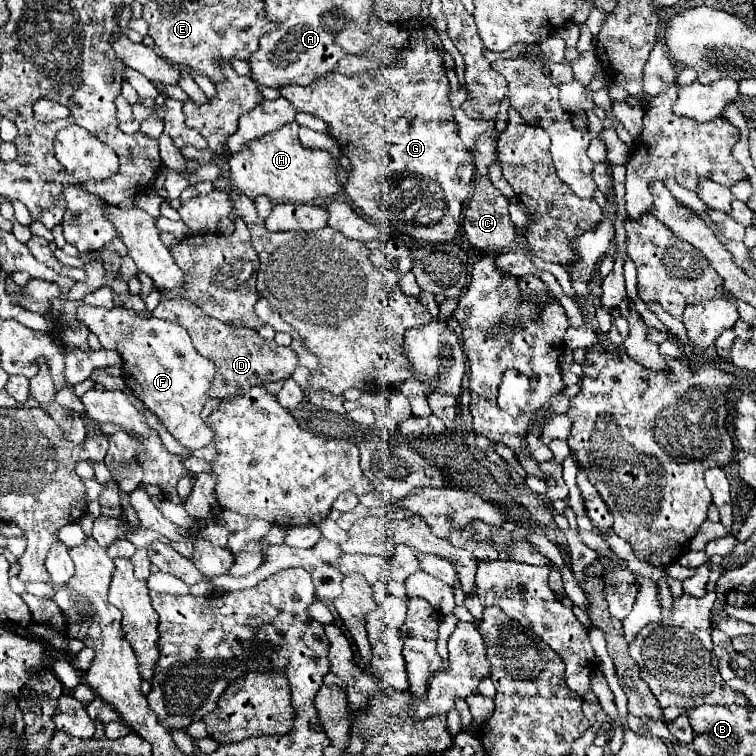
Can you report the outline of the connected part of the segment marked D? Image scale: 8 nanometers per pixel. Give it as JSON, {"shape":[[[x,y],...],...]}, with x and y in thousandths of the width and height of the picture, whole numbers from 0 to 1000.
{"shape":[[[249,396],[212,398],[212,403],[204,409],[204,417],[212,419],[212,422],[230,425],[230,427],[246,433],[259,464],[267,472],[278,475],[288,485],[275,525],[299,528],[299,525],[307,525],[307,522],[325,520],[333,509],[381,501],[394,483],[394,472],[386,462],[368,459],[362,451],[347,448],[336,435],[323,435],[323,433],[310,433],[310,430],[291,427],[288,422],[270,417],[270,411]]]}

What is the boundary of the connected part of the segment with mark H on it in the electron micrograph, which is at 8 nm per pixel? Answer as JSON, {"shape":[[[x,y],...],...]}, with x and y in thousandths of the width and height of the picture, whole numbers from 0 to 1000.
{"shape":[[[381,163],[362,176],[341,184],[336,200],[304,202],[302,208],[302,231],[291,231],[283,239],[286,250],[315,250],[331,263],[341,258],[357,261],[365,269],[410,269],[419,263],[431,263],[452,250],[444,231],[447,221],[437,202],[410,197],[405,200],[394,187],[394,165]]]}

